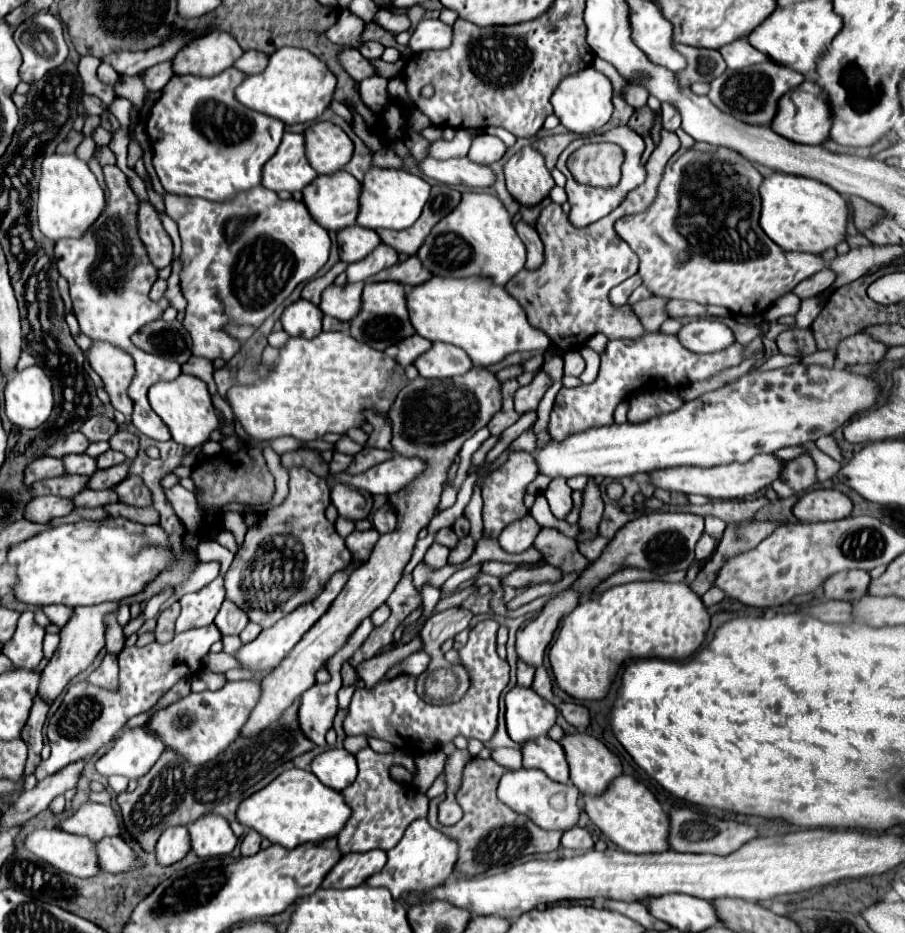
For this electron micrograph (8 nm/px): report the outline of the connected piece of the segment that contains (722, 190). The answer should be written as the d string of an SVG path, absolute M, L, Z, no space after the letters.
M696 143L692 149L678 153L676 159L672 159L666 165L664 177L658 185L658 195L652 201L652 205L636 215L626 215L622 219L618 219L614 223L616 233L620 235L622 241L626 241L630 245L630 249L638 255L640 259L640 269L638 275L642 277L642 285L656 297L664 297L664 299L686 299L686 301L696 301L702 305L720 305L726 307L728 311L732 311L734 315L746 315L746 317L754 317L754 315L764 315L766 309L784 293L790 293L802 279L808 279L810 275L814 275L816 271L822 271L826 267L826 261L822 259L822 255L810 255L810 253L786 253L782 251L760 227L758 223L758 211L760 211L760 195L758 195L758 187L762 185L764 177L758 173L758 169L740 153L726 149L726 147L710 147L710 145L702 145Z

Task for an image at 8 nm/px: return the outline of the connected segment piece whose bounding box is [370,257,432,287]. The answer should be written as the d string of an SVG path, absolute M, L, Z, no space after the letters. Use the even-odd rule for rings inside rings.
M410 257L404 263L396 263L384 271L380 271L378 275L372 275L370 281L396 281L402 283L404 287L414 287L418 283L424 283L432 277L432 273L428 269L422 267L418 257Z

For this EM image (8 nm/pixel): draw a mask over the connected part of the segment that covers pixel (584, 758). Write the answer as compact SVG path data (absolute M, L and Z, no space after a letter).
M588 733L564 735L560 745L566 751L570 781L580 793L600 795L622 773L620 759Z

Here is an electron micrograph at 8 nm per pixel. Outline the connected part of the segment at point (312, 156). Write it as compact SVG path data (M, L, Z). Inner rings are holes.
M316 121L304 129L306 157L316 173L340 171L350 159L354 145L348 135L330 121Z

